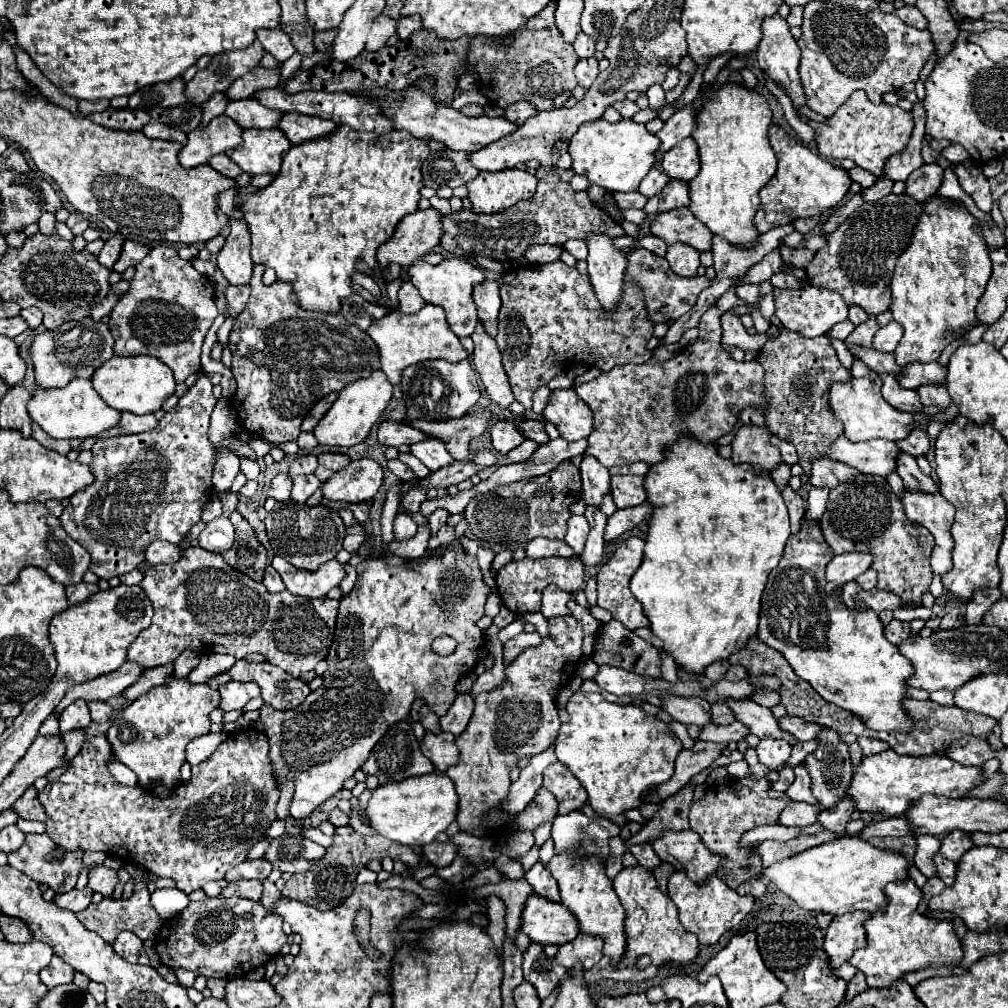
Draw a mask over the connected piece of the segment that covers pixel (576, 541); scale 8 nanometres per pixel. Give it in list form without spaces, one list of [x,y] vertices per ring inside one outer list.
[[[573,515],[573,519],[567,523],[567,535],[565,535],[565,543],[575,551],[575,555],[581,555],[587,535],[589,535],[589,523],[585,519],[585,515]]]

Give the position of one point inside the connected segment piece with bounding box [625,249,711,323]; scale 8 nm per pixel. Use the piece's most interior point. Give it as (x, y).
(667, 296)

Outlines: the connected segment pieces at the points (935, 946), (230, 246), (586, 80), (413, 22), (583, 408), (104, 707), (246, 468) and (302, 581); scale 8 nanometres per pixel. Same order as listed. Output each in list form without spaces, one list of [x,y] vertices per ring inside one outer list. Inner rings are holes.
[[[907,879],[903,883],[891,883],[891,885],[887,885],[885,891],[887,891],[887,897],[889,897],[889,905],[883,911],[877,911],[865,923],[869,945],[865,949],[855,951],[855,955],[849,961],[853,967],[857,967],[859,971],[865,973],[867,985],[869,987],[891,987],[893,981],[901,979],[905,973],[911,973],[911,971],[941,969],[941,967],[955,969],[955,967],[959,967],[959,963],[963,959],[963,949],[961,949],[959,939],[953,933],[953,925],[949,921],[933,921],[933,919],[927,919],[927,917],[923,917],[923,915],[917,913],[917,903],[923,897],[921,889],[911,879]]]
[[[229,219],[231,231],[225,239],[223,249],[217,255],[217,265],[223,271],[225,279],[231,285],[249,285],[253,275],[253,263],[251,263],[251,233],[246,223]]]
[[[589,57],[589,59],[581,59],[575,67],[575,77],[577,77],[577,83],[583,87],[583,89],[589,89],[595,81],[595,77],[599,75],[599,67],[597,67],[597,59],[595,57]]]
[[[403,17],[399,19],[399,27],[397,27],[397,33],[399,33],[399,39],[405,41],[413,31],[421,29],[419,25],[419,17]]]
[[[573,389],[553,391],[543,417],[551,421],[567,441],[585,439],[593,429],[593,411],[575,395]]]
[[[87,701],[87,707],[89,707],[91,719],[95,723],[105,723],[105,721],[109,721],[113,717],[113,709],[105,701]]]
[[[241,457],[241,471],[245,473],[245,477],[247,479],[257,479],[259,477],[259,473],[261,473],[261,469],[259,469],[259,463],[257,461],[253,461],[253,459],[249,459],[249,457]]]
[[[275,555],[271,561],[271,567],[281,575],[283,583],[293,595],[301,597],[325,597],[333,587],[337,587],[345,579],[345,565],[339,563],[337,559],[325,563],[319,567],[315,573],[303,571],[287,563],[281,555]]]

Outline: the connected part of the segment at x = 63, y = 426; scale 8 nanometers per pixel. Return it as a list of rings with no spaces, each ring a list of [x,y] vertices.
[[[75,379],[63,389],[55,391],[35,391],[31,397],[31,403],[27,405],[27,411],[31,419],[51,437],[55,439],[87,439],[97,437],[103,431],[109,431],[115,427],[121,419],[121,413],[113,407],[109,407],[99,393],[93,389],[89,379]]]

